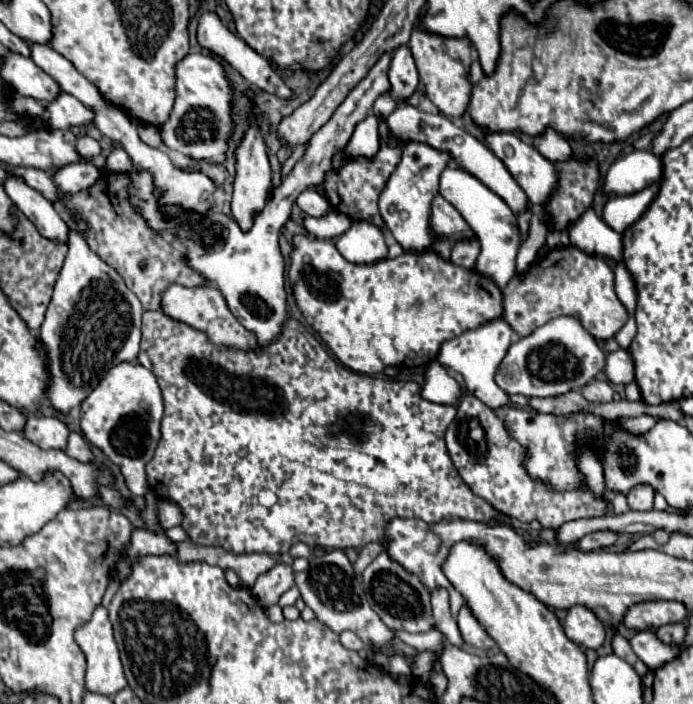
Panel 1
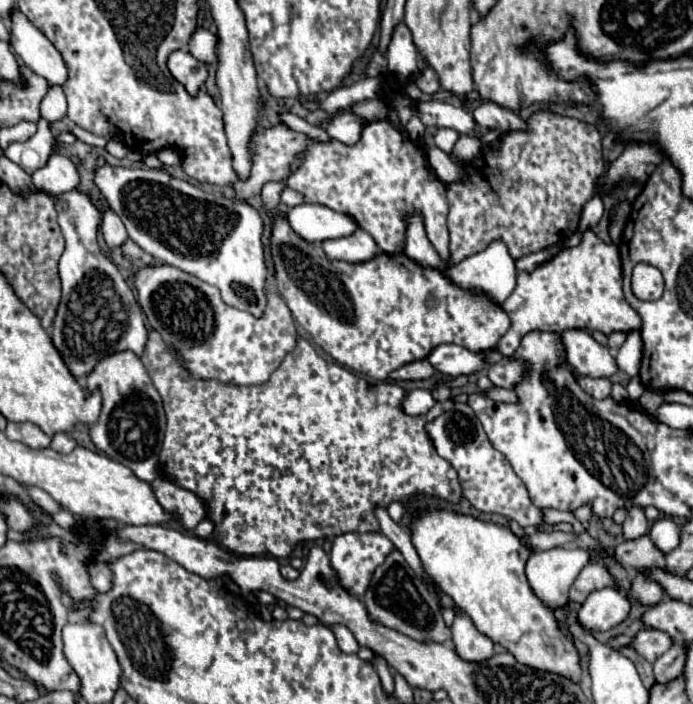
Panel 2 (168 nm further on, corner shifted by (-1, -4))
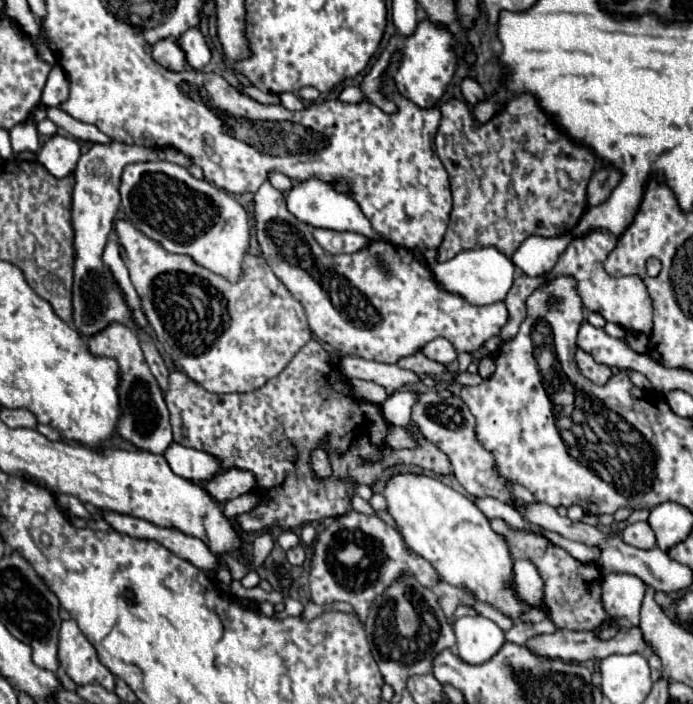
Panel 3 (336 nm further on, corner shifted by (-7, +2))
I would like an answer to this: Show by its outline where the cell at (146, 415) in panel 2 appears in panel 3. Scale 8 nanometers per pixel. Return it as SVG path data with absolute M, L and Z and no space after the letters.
M111 324L107 330L89 338L89 350L99 358L113 358L119 364L119 422L115 426L115 434L125 442L133 444L139 450L151 454L163 454L171 444L171 424L169 410L163 398L163 390L159 388L155 376L143 358L137 334L121 324Z

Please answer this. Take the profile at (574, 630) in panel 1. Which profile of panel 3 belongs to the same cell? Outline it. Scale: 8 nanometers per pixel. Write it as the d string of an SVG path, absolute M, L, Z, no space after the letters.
M605 574L601 582L603 608L609 618L631 628L639 624L639 610L645 594L645 584L631 574Z

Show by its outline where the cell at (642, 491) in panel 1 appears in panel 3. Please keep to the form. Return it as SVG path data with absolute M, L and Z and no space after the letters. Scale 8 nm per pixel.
M635 522L625 526L621 532L621 538L637 548L653 548L655 546L655 534L647 522Z

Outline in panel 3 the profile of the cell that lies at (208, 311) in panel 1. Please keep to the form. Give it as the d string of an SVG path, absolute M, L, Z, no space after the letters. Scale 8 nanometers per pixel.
M117 222L117 240L121 258L127 264L131 282L141 298L143 314L157 334L159 344L171 360L197 384L209 392L251 392L277 376L303 344L311 340L311 330L299 300L291 296L285 284L275 276L261 256L247 254L243 262L243 280L231 284L227 278L197 266L189 256L171 254L159 242L149 240L131 222Z

